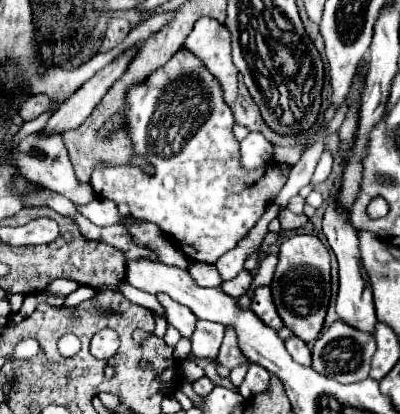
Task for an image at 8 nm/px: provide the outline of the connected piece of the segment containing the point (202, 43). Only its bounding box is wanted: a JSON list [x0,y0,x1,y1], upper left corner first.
[184,18,238,104]

